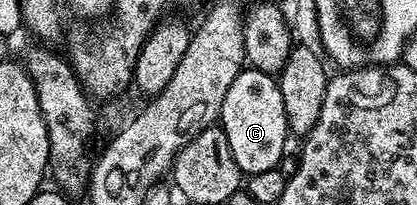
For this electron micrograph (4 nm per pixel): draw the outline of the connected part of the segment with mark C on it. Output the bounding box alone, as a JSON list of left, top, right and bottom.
[219,69,291,175]

